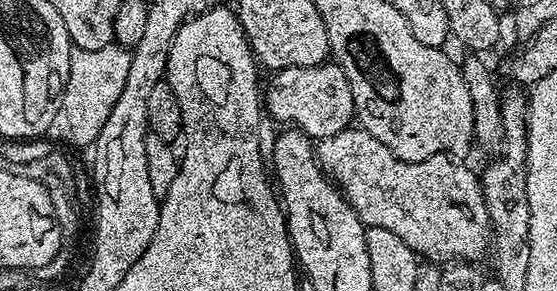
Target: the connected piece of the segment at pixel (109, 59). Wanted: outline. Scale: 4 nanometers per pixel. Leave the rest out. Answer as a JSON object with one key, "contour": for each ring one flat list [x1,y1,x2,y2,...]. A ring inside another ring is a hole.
{"contour":[[112,43,105,50,72,48,69,77,59,109,49,123,46,138,77,147,92,146,105,121,109,119,109,113,112,112,117,99,121,97,122,90,125,89,130,64,130,52,116,43]]}

